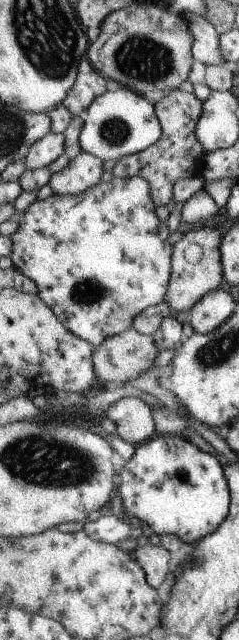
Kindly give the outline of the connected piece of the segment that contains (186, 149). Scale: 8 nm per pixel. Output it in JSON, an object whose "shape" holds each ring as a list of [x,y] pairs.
{"shape":[[[176,89],[166,94],[156,104],[156,110],[164,127],[163,137],[155,145],[144,152],[121,158],[113,173],[115,177],[130,178],[135,176],[146,177],[152,185],[152,194],[156,204],[170,206],[175,199],[175,185],[186,177],[200,175],[205,163],[204,146],[196,137],[196,125],[203,115],[203,102],[195,94]]]}

